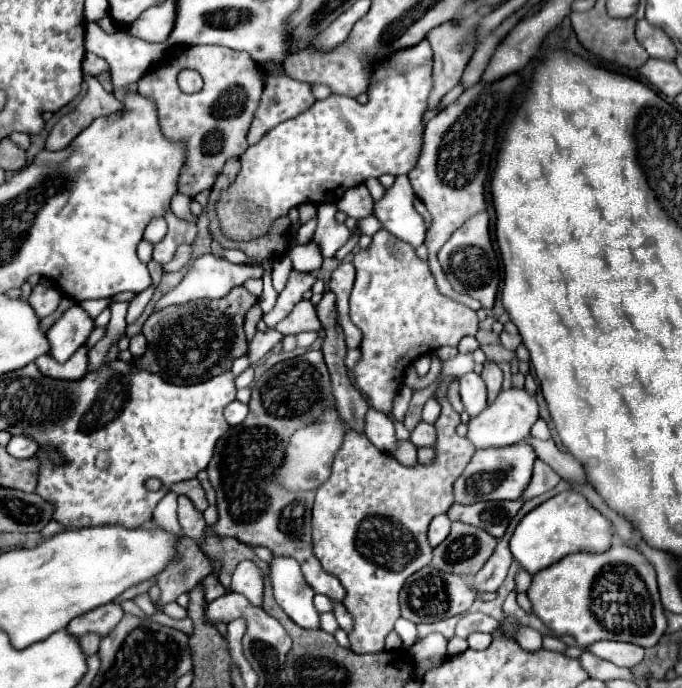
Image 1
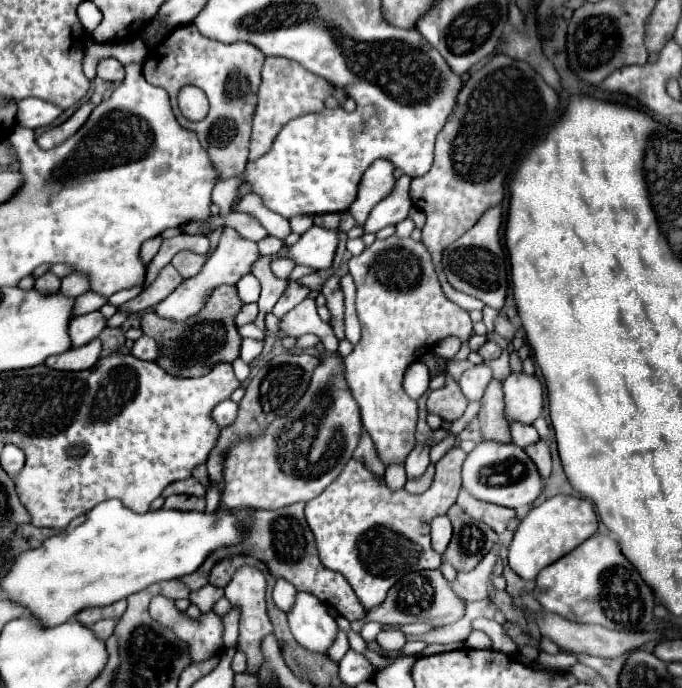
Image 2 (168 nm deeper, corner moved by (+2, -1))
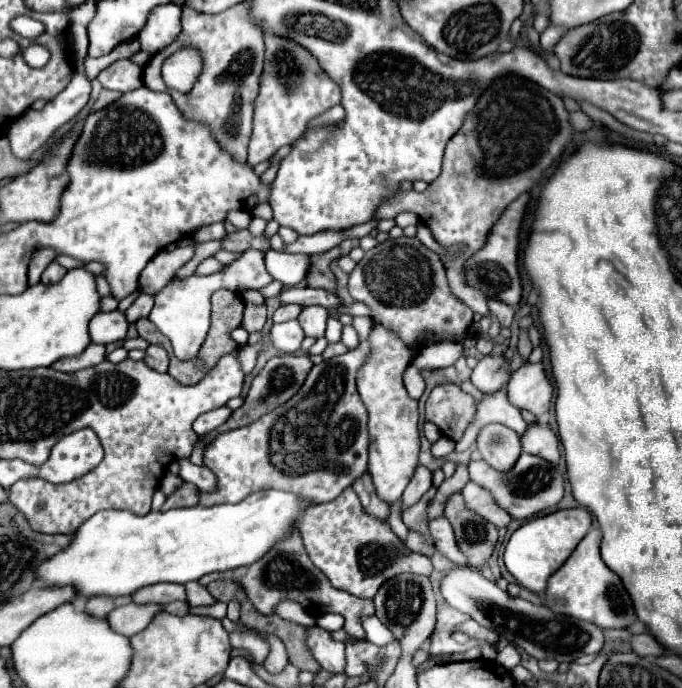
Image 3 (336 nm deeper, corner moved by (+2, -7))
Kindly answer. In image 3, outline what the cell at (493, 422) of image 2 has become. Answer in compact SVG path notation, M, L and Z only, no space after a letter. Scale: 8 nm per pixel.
M487 424L477 436L477 450L497 470L507 470L521 454L519 436L503 424Z

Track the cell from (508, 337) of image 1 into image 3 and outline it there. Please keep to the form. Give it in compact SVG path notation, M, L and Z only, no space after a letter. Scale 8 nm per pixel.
M489 300L489 310L493 312L493 316L499 320L499 324L503 328L509 328L511 322L513 322L513 308L503 304L503 302L497 302L497 300Z

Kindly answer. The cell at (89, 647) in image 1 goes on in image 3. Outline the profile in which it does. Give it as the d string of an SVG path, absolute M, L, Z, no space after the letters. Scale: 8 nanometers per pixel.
M127 604L123 608L115 608L115 612L111 612L111 616L107 616L109 626L123 636L133 636L137 632L141 632L143 628L147 628L149 620L163 610L163 606L137 606L137 604Z

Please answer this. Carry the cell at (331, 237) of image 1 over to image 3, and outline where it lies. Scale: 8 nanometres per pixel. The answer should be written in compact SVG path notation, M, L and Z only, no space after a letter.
M269 250L265 260L271 276L283 282L285 286L295 286L301 280L305 280L311 268L311 256L307 254L285 254L285 252Z

